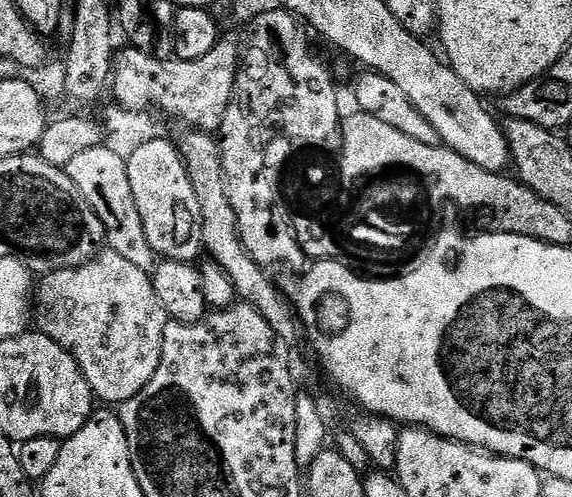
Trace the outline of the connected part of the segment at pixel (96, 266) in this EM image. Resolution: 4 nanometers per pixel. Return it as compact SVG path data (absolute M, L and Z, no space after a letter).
M109 249L97 253L81 266L53 270L51 274L43 275L34 286L35 329L72 355L97 399L105 398L113 404L135 396L156 371L165 325L149 271L135 267Z

